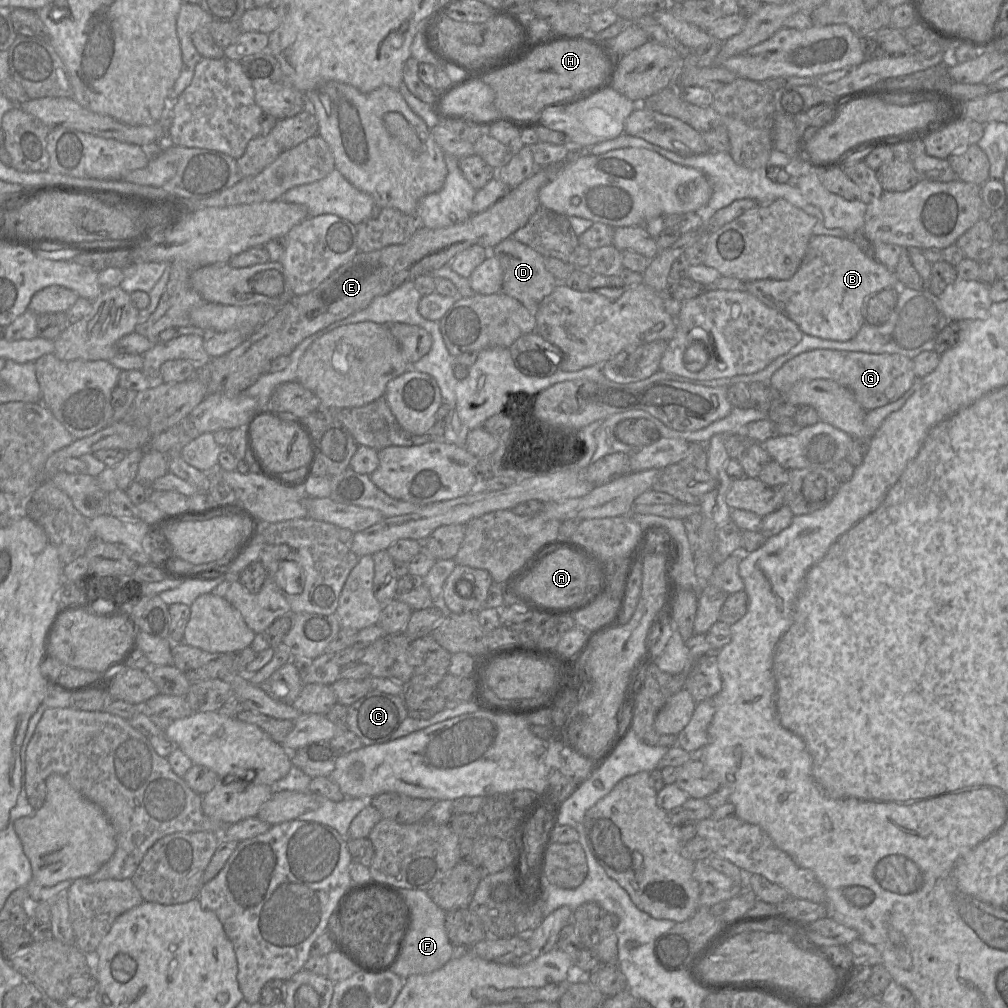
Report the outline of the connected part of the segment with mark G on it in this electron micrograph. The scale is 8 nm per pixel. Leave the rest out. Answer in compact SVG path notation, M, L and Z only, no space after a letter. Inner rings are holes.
M816 349L799 354L787 361L771 377L769 384L777 392L788 391L803 380L827 379L848 388L865 411L899 399L916 379L913 359L899 354Z

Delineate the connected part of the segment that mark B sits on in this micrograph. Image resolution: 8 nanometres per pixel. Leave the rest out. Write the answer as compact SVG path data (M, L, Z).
M813 235L792 278L753 281L747 291L795 322L803 334L847 341L854 338L865 323L865 301L881 290L894 287L899 287L894 270L868 256L849 237Z

